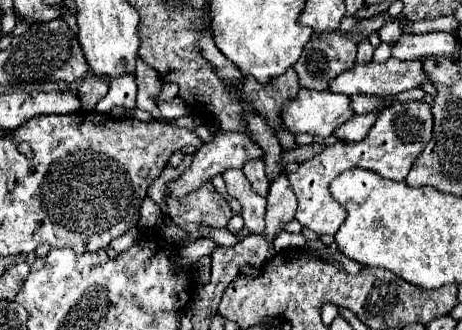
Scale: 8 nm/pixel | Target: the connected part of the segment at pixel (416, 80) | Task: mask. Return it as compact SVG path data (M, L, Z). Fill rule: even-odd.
M388 59L386 63L368 63L368 65L354 65L354 69L342 73L330 83L330 91L334 93L346 93L346 95L378 95L378 97L388 97L388 95L398 95L402 91L410 91L426 83L428 77L422 69L422 61L398 61L398 59Z

